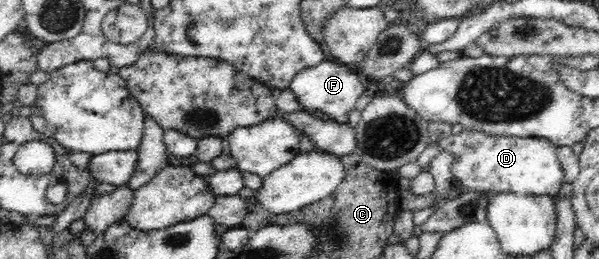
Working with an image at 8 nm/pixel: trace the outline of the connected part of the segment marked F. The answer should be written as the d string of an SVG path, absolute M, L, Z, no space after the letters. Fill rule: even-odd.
M322 61L316 66L301 70L290 83L289 88L296 94L304 111L312 110L328 115L334 122L348 124L349 114L356 109L356 101L364 94L364 86L350 67L334 61Z

